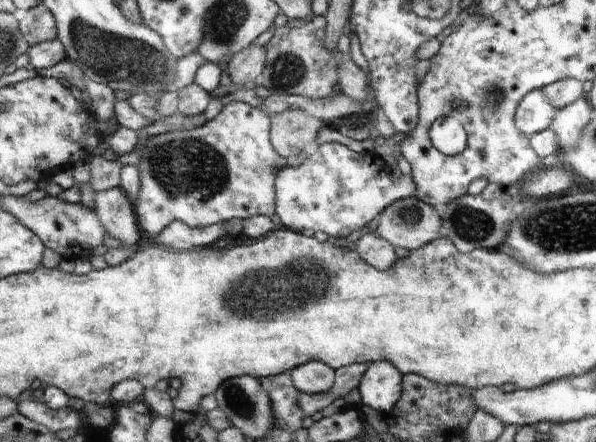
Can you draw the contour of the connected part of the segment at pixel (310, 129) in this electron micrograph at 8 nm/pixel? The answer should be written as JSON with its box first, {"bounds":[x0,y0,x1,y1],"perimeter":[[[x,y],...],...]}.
{"bounds":[271,109,324,159],"perimeter":[[[295,109],[271,114],[271,118],[271,142],[286,159],[300,155],[308,143],[318,142],[320,128],[324,126],[320,118]]]}

